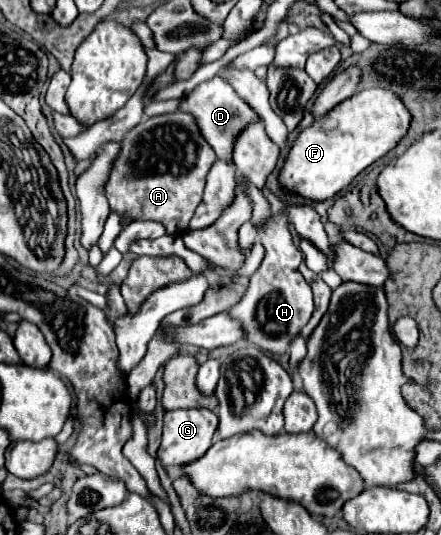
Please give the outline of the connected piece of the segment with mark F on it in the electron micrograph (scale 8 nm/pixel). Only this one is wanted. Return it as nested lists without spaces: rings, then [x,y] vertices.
[[[387,89],[361,91],[299,133],[277,173],[283,191],[307,201],[325,201],[347,187],[365,167],[389,153],[409,129],[411,115],[399,97]]]

